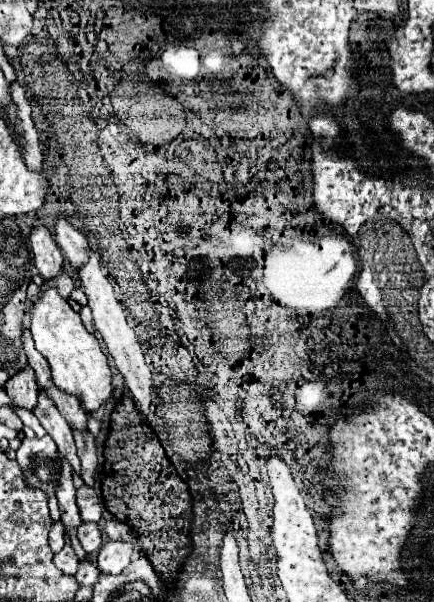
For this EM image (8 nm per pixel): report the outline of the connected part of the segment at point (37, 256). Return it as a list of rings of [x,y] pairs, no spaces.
[[[43,225],[33,227],[29,241],[31,241],[31,249],[33,249],[33,263],[39,269],[39,273],[43,275],[43,279],[51,279],[51,277],[59,275],[63,269],[63,255],[55,243],[51,231]]]

